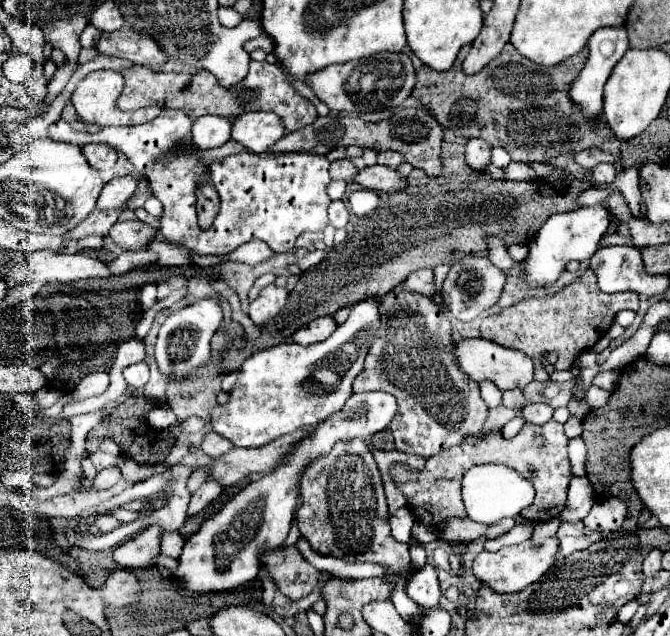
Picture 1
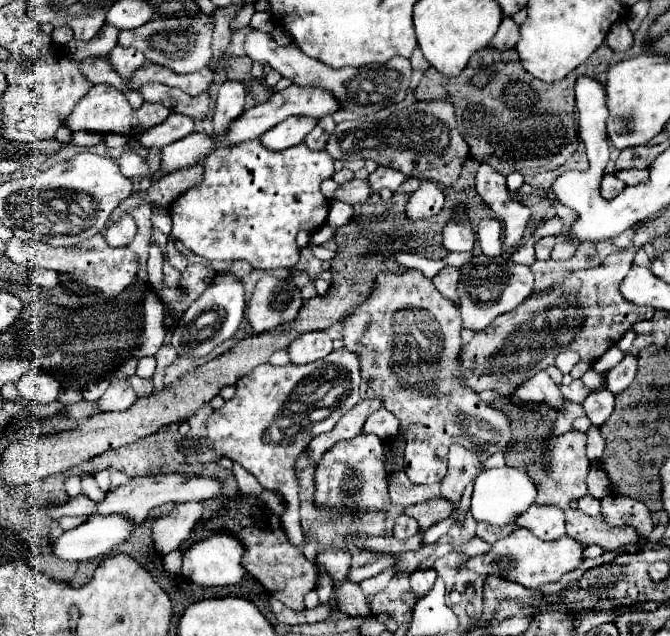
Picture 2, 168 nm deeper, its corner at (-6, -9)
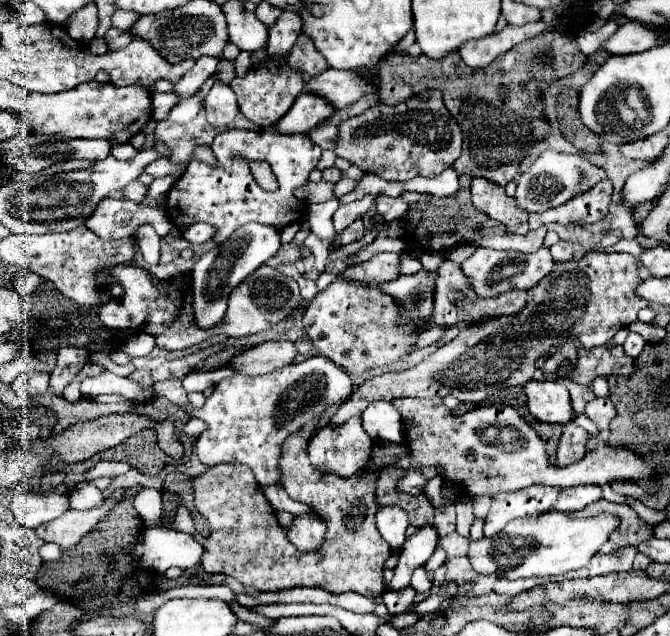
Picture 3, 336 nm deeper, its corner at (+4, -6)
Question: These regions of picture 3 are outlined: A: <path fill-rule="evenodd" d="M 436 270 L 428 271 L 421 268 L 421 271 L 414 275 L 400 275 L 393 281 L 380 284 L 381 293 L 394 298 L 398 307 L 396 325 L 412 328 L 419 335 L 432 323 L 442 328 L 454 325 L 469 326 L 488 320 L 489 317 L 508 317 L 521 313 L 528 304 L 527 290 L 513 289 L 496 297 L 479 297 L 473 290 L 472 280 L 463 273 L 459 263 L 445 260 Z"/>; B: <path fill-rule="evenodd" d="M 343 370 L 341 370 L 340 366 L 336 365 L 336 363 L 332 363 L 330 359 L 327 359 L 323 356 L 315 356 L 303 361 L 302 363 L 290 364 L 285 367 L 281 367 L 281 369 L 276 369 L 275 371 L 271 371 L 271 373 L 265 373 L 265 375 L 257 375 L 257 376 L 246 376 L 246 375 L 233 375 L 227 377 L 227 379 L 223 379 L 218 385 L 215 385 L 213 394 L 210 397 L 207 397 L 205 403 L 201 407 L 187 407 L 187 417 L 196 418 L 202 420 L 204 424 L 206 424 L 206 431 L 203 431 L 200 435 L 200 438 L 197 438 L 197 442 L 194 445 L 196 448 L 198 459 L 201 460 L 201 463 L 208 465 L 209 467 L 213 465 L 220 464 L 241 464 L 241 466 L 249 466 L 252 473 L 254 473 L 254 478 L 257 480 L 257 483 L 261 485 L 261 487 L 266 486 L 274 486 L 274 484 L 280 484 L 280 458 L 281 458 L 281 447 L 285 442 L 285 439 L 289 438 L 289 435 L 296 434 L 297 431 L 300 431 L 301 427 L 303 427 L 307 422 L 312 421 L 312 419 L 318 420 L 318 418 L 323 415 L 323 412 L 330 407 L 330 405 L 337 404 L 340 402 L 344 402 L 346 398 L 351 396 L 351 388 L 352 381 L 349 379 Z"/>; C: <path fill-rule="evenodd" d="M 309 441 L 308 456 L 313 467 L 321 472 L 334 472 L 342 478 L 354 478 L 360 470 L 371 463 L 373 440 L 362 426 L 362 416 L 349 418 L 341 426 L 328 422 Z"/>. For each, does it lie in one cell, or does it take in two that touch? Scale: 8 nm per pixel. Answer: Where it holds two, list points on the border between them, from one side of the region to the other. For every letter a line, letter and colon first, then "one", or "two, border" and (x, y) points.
A: two, border (437, 271), (433, 288), (432, 322)
B: one
C: one

